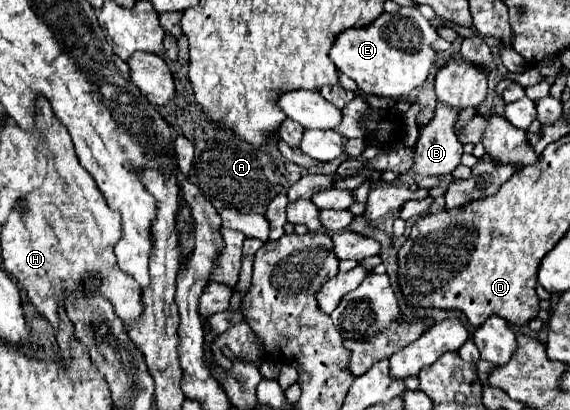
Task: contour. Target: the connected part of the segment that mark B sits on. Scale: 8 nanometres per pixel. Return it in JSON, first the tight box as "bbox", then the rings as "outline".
{"bbox":[412,101,462,175],"outline":[[[436,101],[434,119],[420,131],[416,141],[416,161],[412,171],[418,175],[448,175],[460,165],[462,143],[454,135],[458,111],[450,111],[444,103]]]}

